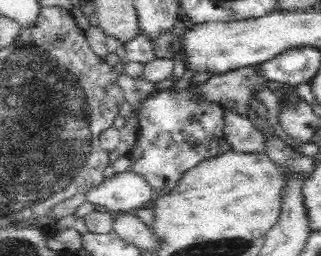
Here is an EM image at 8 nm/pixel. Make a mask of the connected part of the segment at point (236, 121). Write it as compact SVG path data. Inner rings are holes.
M224 110L224 137L231 143L233 152L266 155L265 134L255 128L249 118L233 110Z

